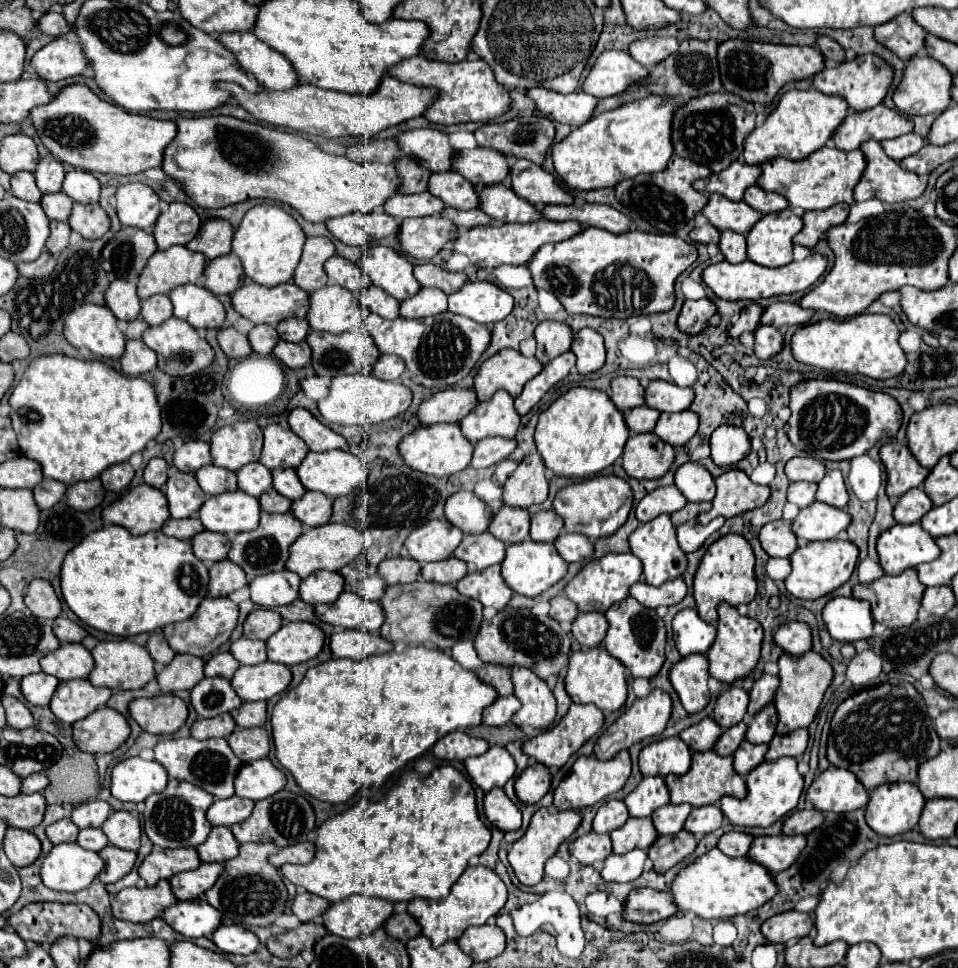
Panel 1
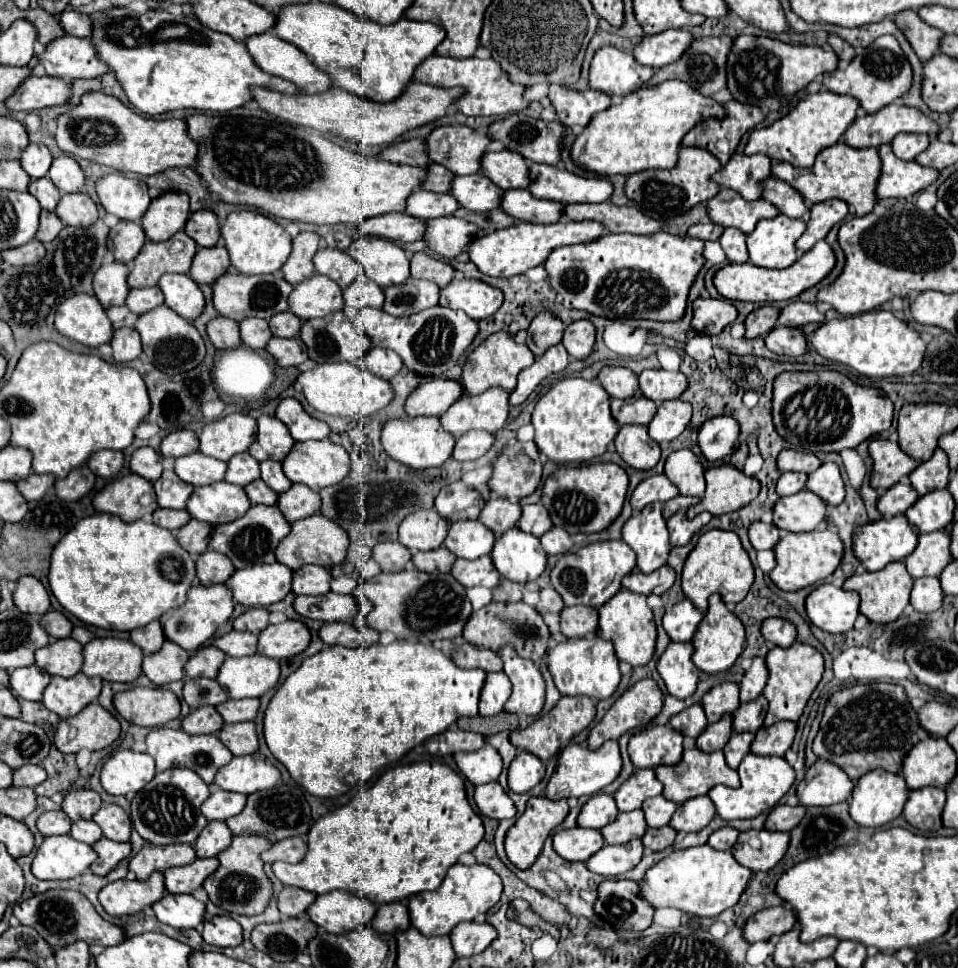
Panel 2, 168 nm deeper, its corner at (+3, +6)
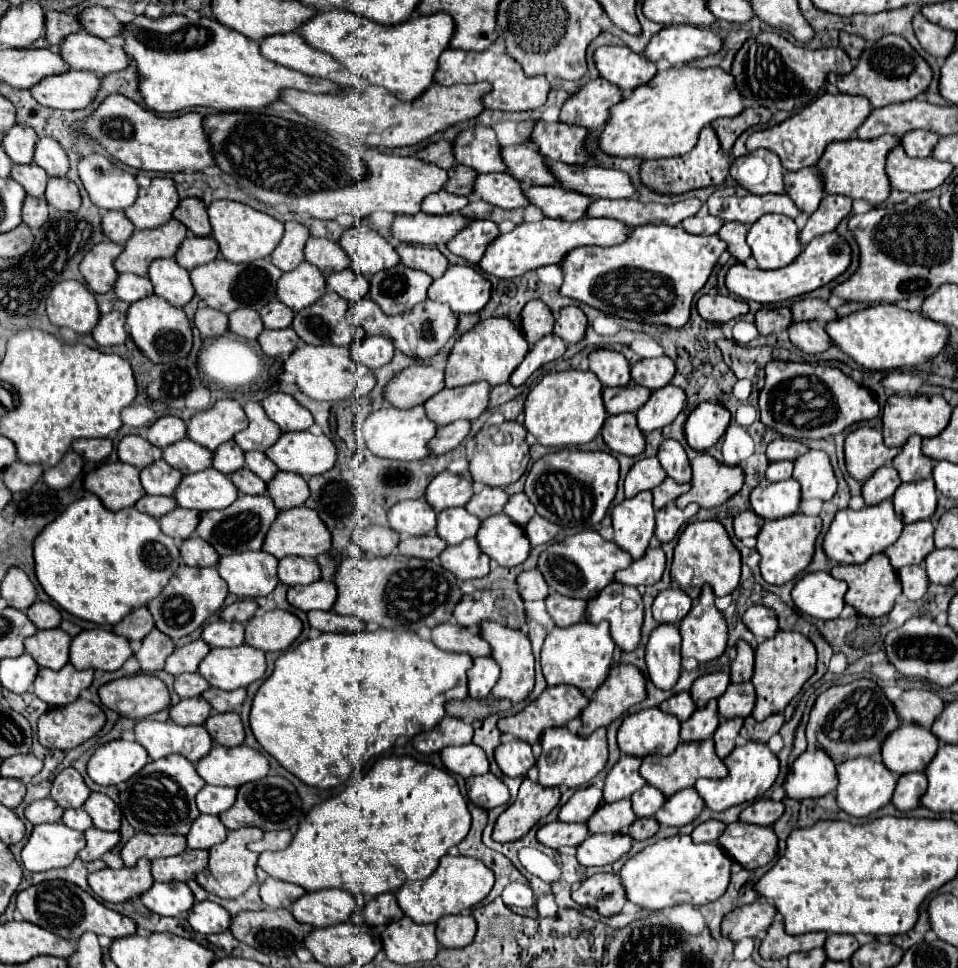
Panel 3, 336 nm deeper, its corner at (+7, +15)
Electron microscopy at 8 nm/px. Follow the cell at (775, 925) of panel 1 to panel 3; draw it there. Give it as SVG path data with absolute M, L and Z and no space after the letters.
M754 901L742 905L722 919L722 937L730 941L740 941L744 937L756 937L760 931L766 931L776 915L774 905L764 901Z

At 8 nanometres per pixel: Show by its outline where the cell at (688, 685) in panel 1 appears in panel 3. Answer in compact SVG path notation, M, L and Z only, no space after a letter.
M658 625L646 645L648 677L658 689L672 689L680 677L680 633L676 625Z

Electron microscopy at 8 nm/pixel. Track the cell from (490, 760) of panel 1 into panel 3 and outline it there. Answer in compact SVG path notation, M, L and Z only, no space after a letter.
M468 743L462 747L446 747L442 749L440 759L448 771L462 777L488 773L488 759L484 751L474 743Z

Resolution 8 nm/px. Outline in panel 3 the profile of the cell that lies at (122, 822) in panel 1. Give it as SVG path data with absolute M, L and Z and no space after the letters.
M90 793L84 803L86 813L92 817L94 827L102 831L118 831L120 829L120 809L118 805L104 793Z

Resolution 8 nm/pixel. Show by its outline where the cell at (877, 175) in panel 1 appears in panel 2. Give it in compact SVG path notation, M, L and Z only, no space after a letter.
M888 144L878 146L878 154L882 160L882 174L876 184L878 198L908 198L938 178L938 170L934 168L896 158Z

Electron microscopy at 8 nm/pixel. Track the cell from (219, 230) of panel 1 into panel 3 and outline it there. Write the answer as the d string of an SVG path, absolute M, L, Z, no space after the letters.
M186 197L180 201L180 205L174 209L174 219L184 223L190 233L198 237L208 237L212 233L212 227L208 223L206 205L196 197Z

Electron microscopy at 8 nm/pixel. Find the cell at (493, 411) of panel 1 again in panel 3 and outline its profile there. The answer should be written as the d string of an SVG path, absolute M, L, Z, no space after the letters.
M474 383L464 387L444 387L436 395L432 395L426 403L426 415L436 425L448 425L456 419L476 419L488 409L490 385Z

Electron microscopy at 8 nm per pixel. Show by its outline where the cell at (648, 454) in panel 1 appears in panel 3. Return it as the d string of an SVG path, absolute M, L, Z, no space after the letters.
M634 413L610 415L602 427L602 437L616 453L638 457L644 451L644 433L638 429Z

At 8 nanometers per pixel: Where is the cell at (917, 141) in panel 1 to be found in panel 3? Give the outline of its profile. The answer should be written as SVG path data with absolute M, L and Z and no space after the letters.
M914 131L914 133L908 133L906 137L902 137L902 147L904 147L904 151L910 157L922 159L922 157L930 157L932 155L932 151L934 151L938 141L940 141L938 133Z

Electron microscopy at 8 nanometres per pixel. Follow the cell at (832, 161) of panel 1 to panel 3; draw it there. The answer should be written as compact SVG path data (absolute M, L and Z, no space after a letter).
M886 135L878 137L878 141L862 141L862 139L850 139L850 141L836 141L826 149L822 155L822 161L818 163L818 169L826 173L826 193L846 195L850 199L864 199L872 205L882 205L892 187L890 179L886 175L886 155L902 143L900 137Z

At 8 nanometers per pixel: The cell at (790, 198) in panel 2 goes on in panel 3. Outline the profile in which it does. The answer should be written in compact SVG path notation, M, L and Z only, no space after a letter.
M818 167L786 173L786 193L804 213L814 213L824 197L822 171Z

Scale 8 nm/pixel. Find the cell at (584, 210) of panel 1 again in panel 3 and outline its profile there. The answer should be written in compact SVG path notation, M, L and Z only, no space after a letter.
M594 199L588 217L608 217L618 219L630 227L640 227L648 223L680 225L684 219L696 215L702 203L698 199L686 199L674 205L660 203L640 203L638 199Z

